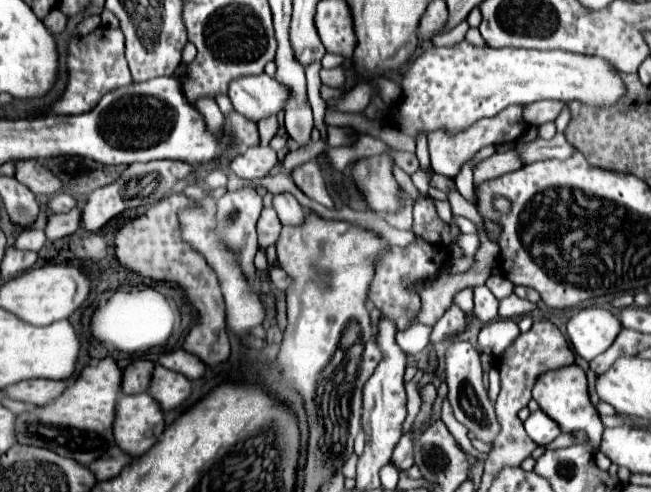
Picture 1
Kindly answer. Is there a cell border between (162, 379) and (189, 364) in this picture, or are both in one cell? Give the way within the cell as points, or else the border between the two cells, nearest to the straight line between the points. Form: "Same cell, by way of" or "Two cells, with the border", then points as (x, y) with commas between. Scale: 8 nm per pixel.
Two cells, with the border (156, 363), (163, 365), (164, 367), (166, 367), (166, 369), (171, 369), (172, 371), (176, 371), (176, 373), (185, 375), (189, 380), (191, 380)

